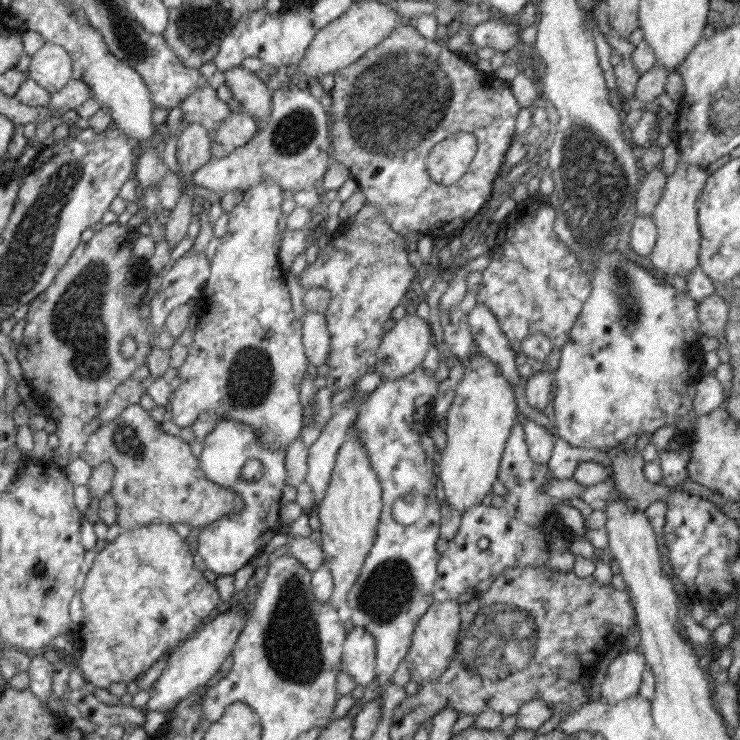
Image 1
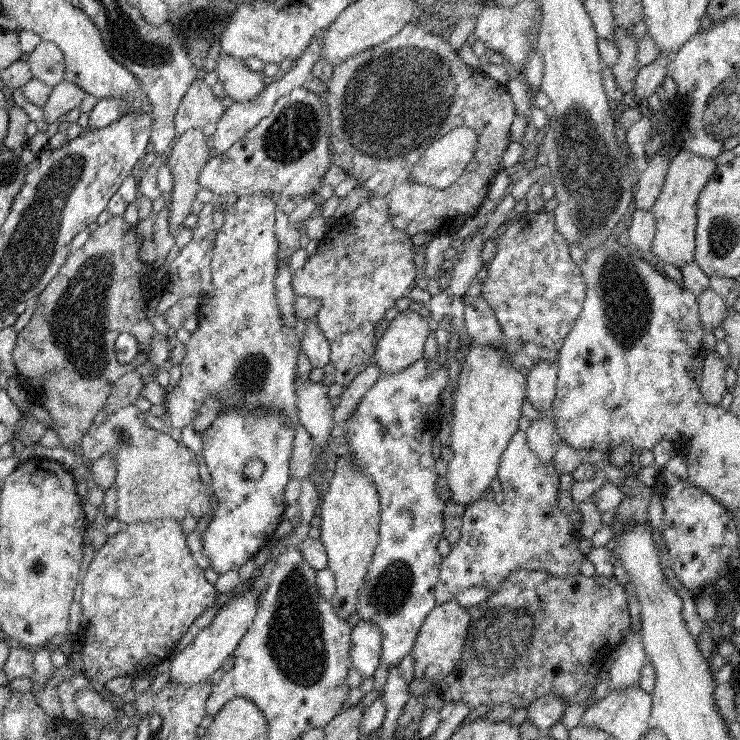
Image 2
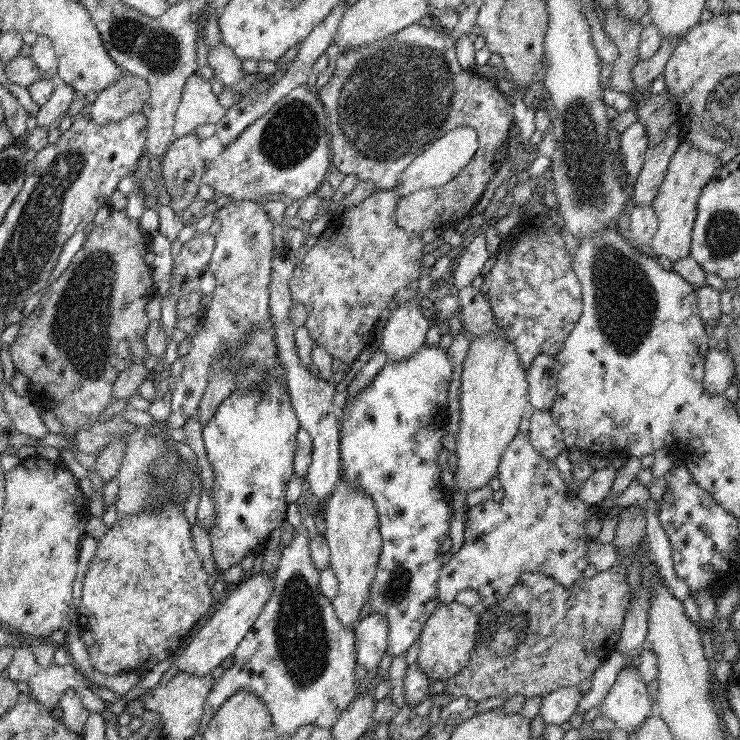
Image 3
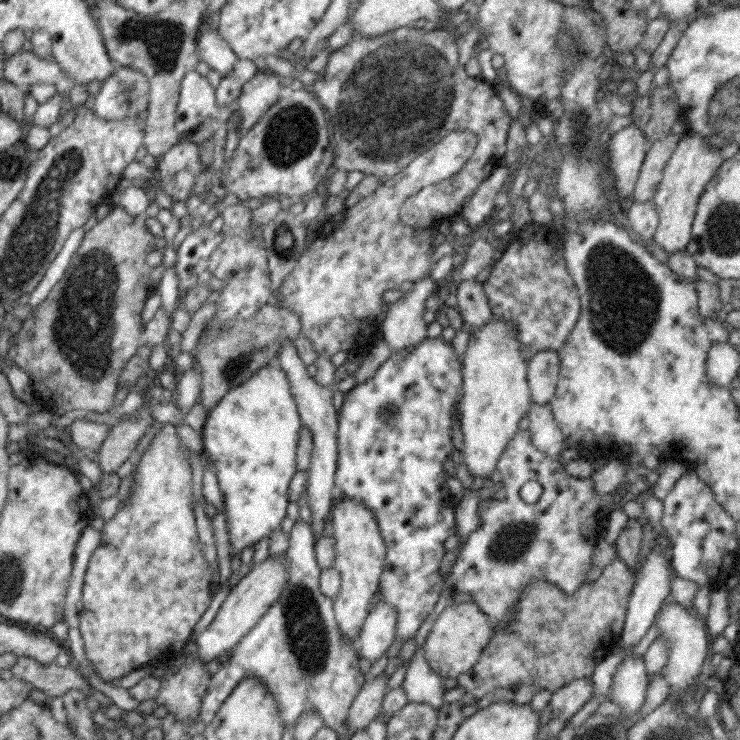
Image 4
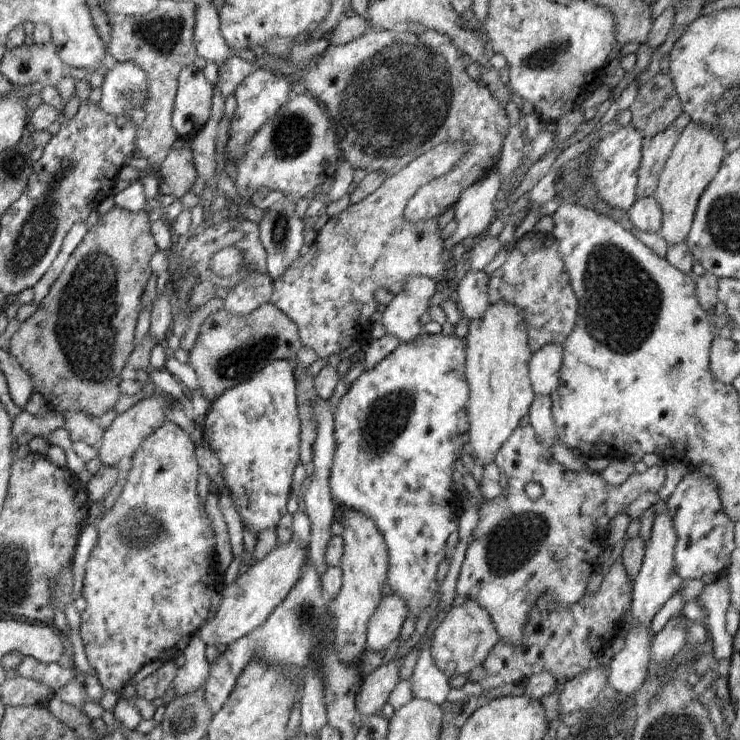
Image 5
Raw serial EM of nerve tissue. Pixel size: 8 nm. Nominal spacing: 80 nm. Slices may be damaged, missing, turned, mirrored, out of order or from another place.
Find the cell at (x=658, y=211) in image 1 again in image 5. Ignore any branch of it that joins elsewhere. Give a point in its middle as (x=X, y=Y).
(x=699, y=153)

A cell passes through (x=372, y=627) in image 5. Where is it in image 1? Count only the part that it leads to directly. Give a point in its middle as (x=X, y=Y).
(x=359, y=659)

